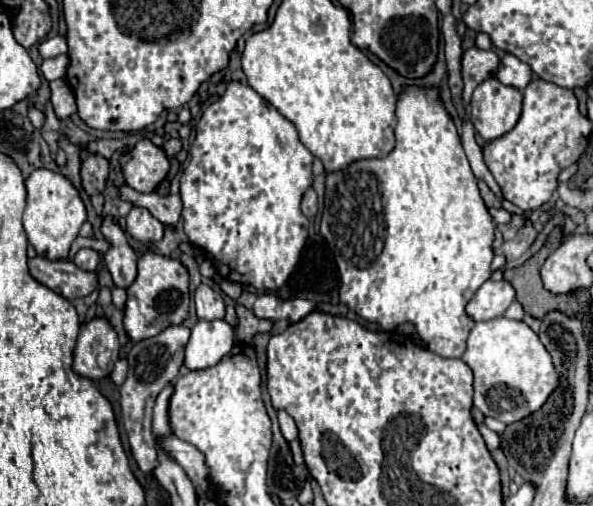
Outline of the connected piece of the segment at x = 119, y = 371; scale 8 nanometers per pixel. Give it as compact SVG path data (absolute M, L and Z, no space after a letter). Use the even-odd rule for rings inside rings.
M119 359L111 371L111 379L115 385L121 385L125 381L125 375L127 375L127 361L125 359Z

